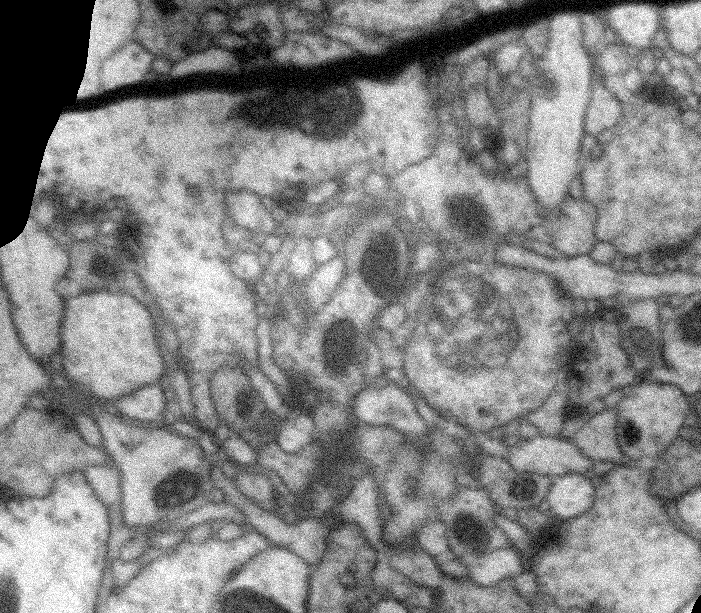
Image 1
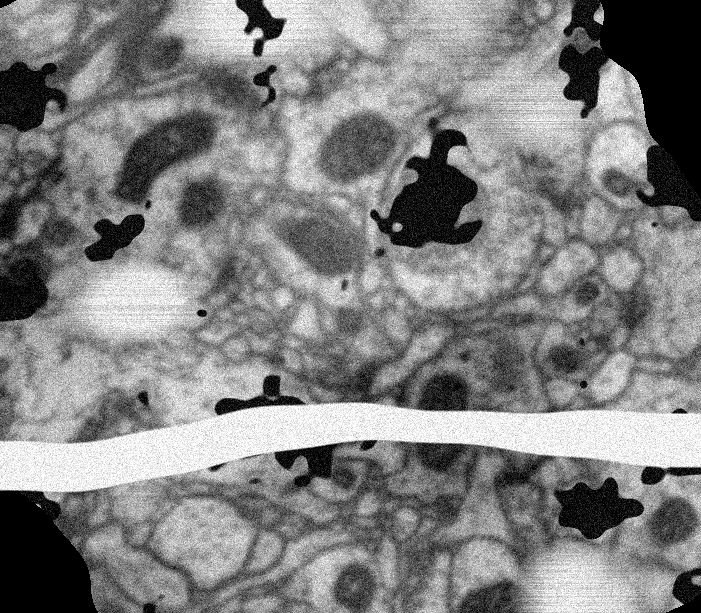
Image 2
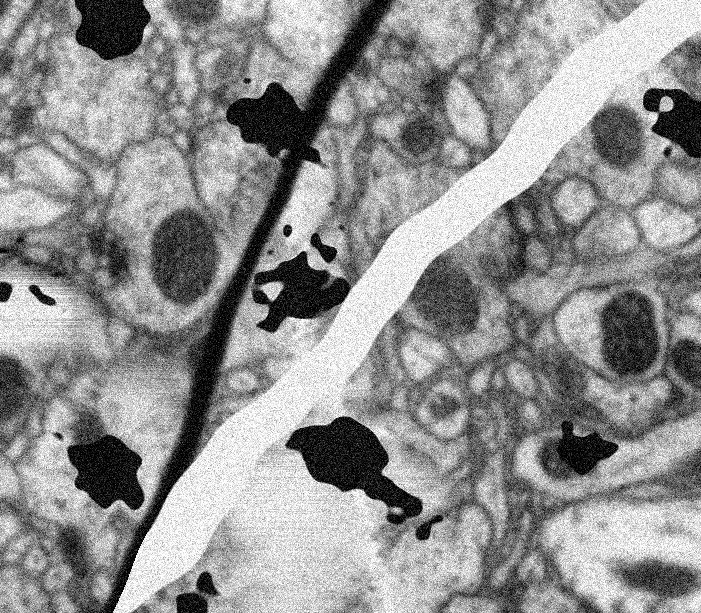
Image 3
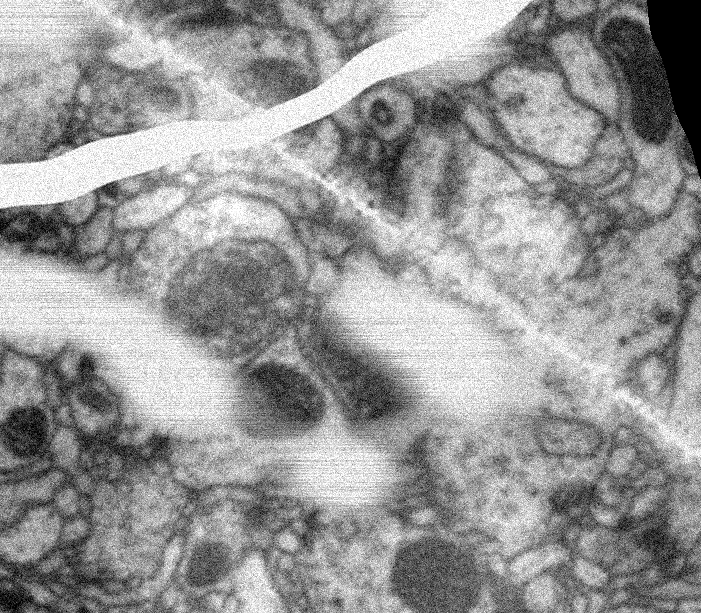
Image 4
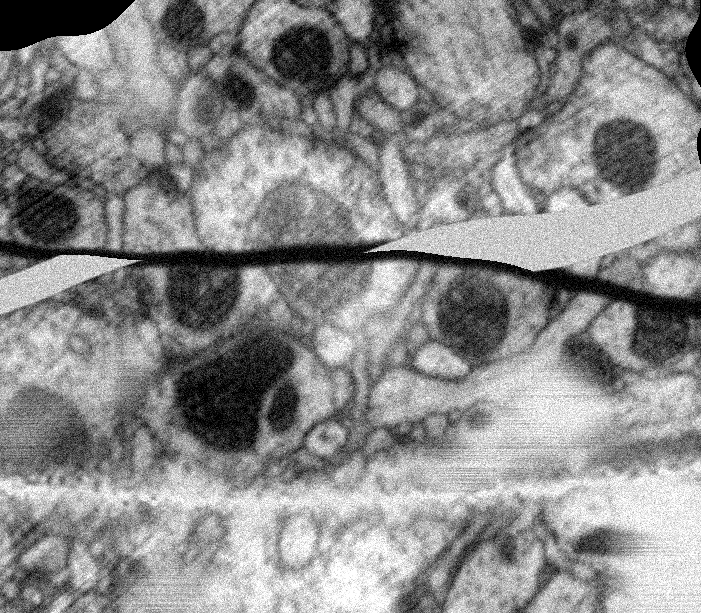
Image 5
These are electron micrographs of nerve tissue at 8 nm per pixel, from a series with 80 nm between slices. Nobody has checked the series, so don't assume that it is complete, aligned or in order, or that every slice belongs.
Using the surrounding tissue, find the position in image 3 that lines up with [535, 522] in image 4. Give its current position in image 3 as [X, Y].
[57, 505]

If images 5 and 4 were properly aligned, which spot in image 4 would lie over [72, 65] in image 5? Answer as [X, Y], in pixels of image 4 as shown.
[58, 554]

